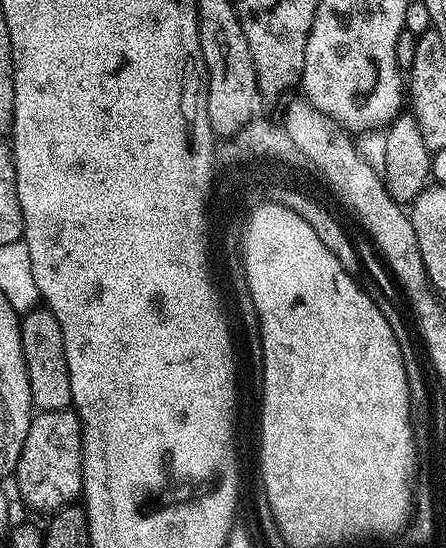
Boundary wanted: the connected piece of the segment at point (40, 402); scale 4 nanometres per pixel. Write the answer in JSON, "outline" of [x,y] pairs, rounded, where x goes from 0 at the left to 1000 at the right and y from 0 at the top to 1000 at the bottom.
{"outline":[[[83,562],[63,568],[45,580],[45,611],[74,743],[90,752],[155,746],[161,737],[157,679],[148,664],[148,628],[139,620],[139,591],[130,591],[121,569],[103,562]]]}

